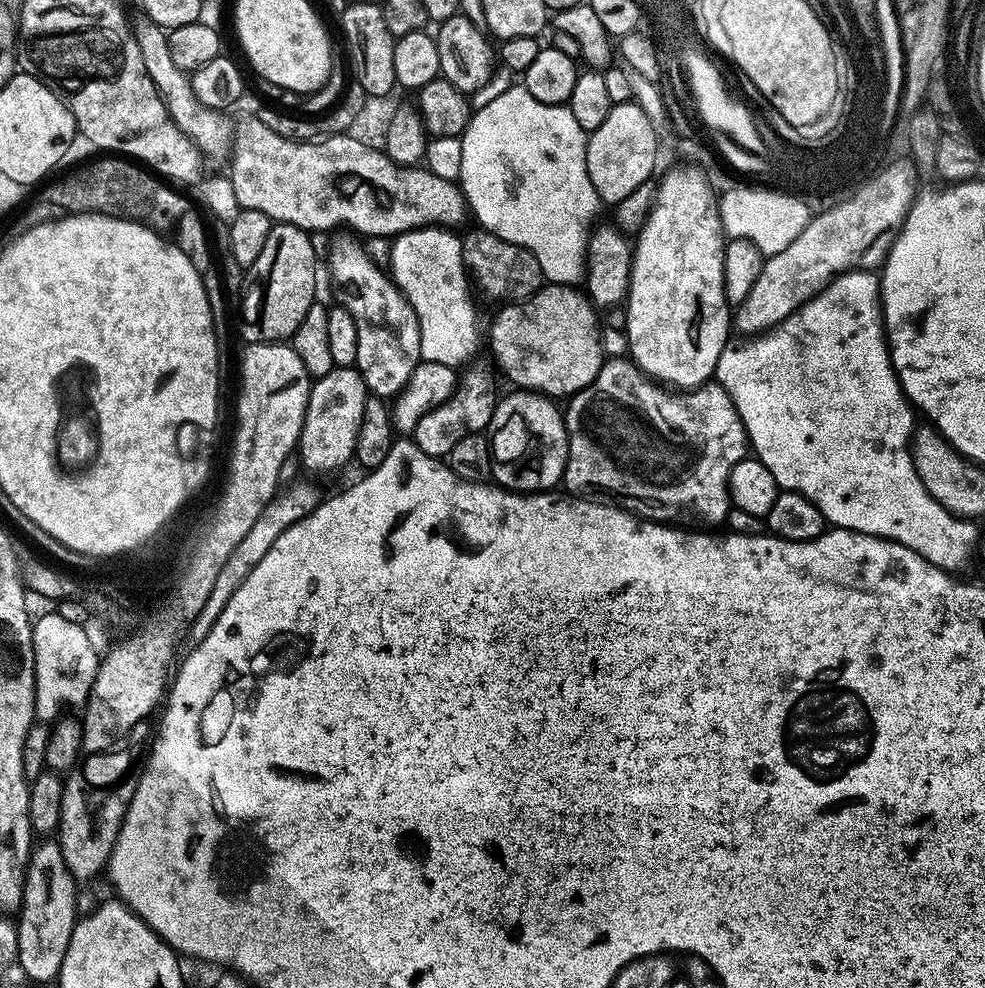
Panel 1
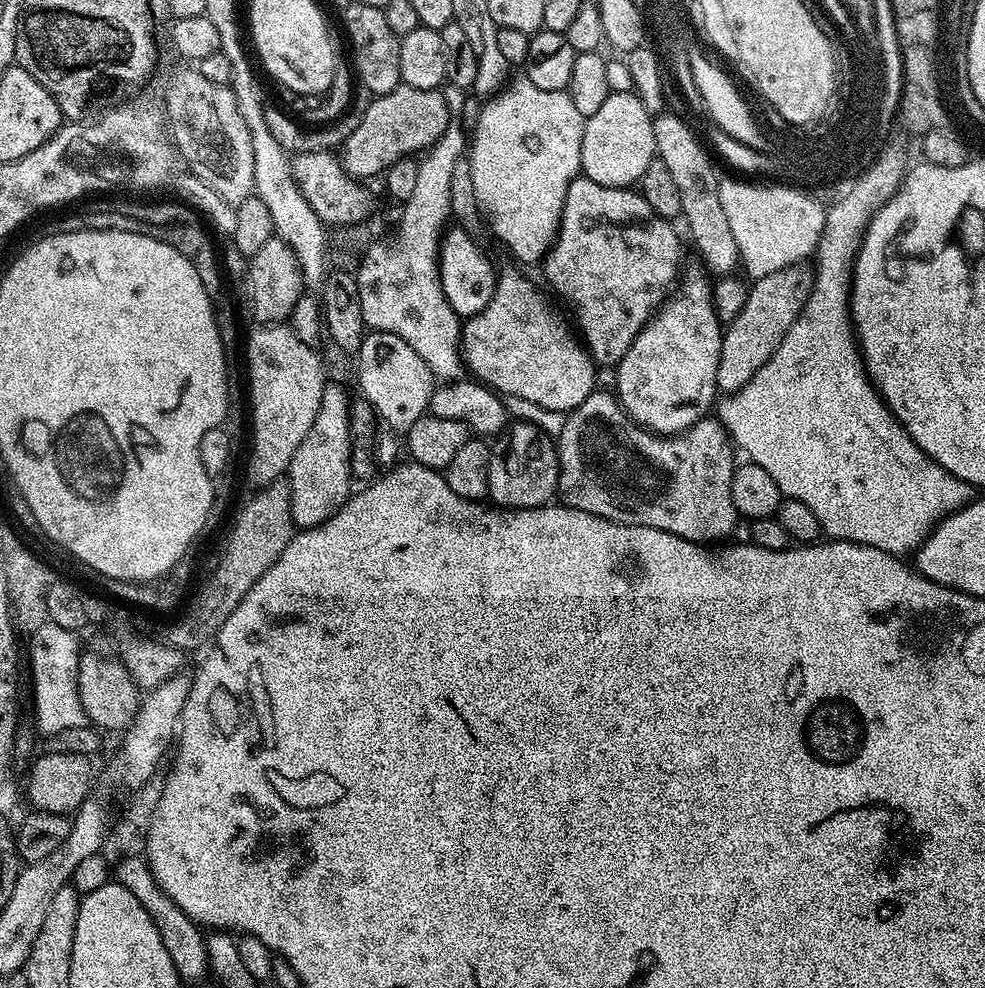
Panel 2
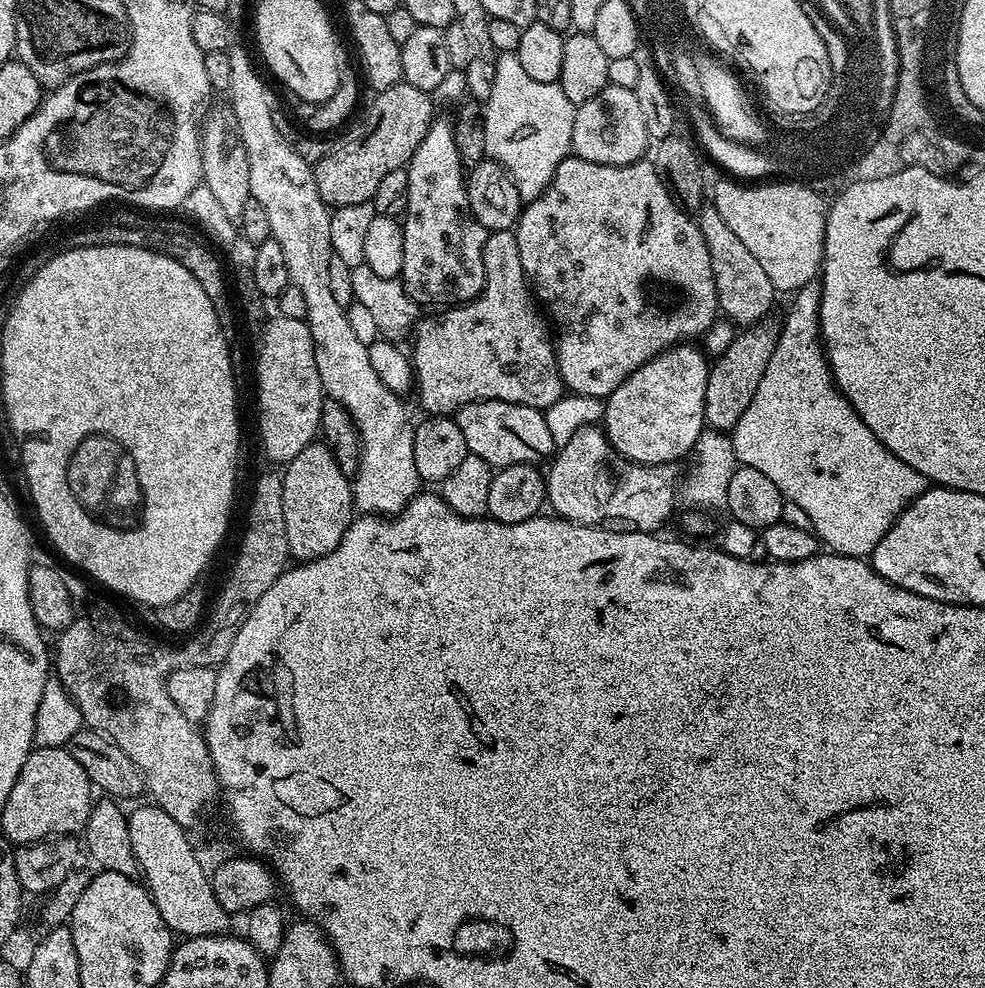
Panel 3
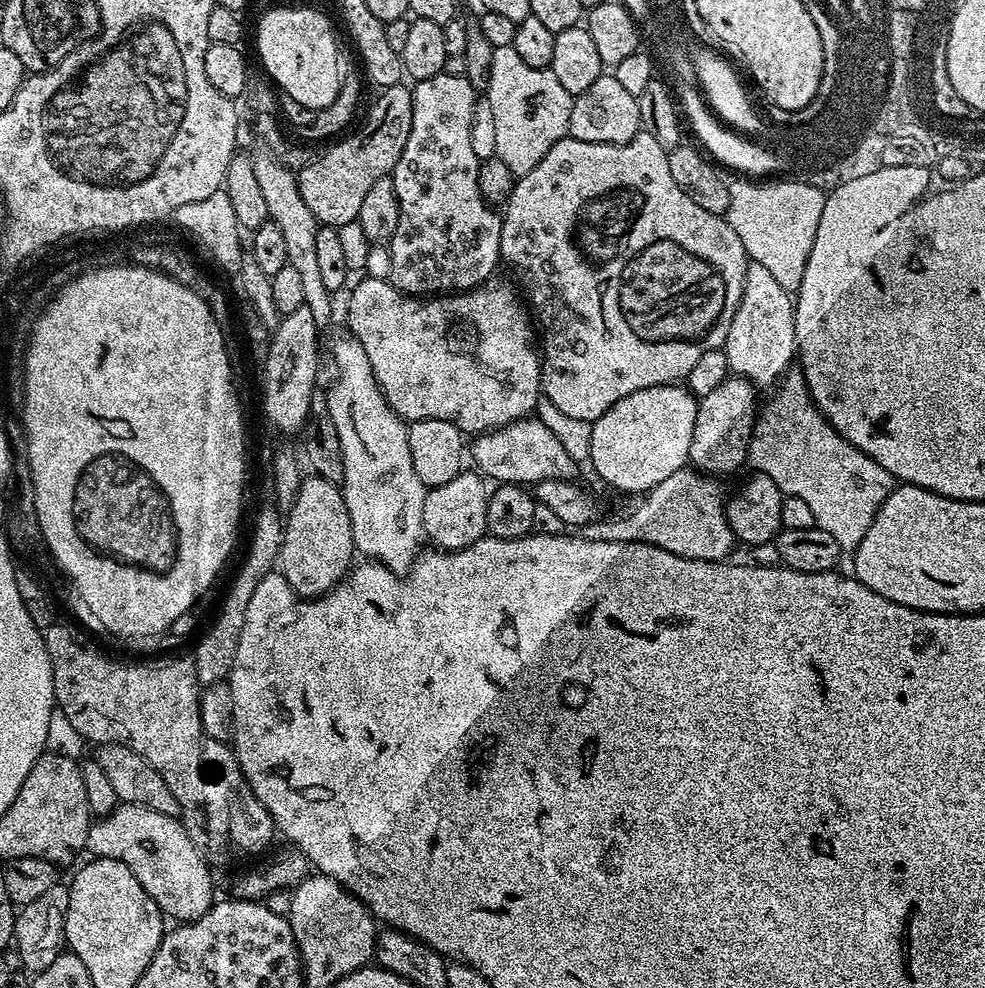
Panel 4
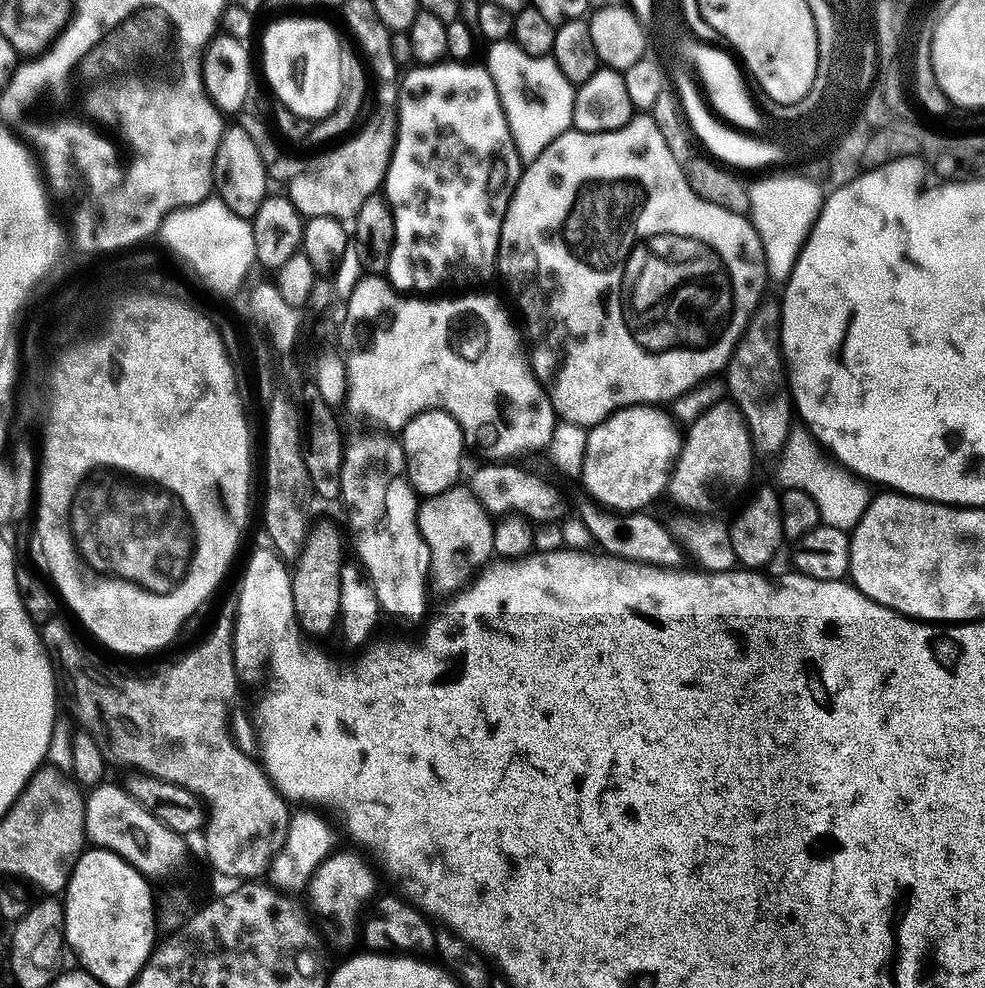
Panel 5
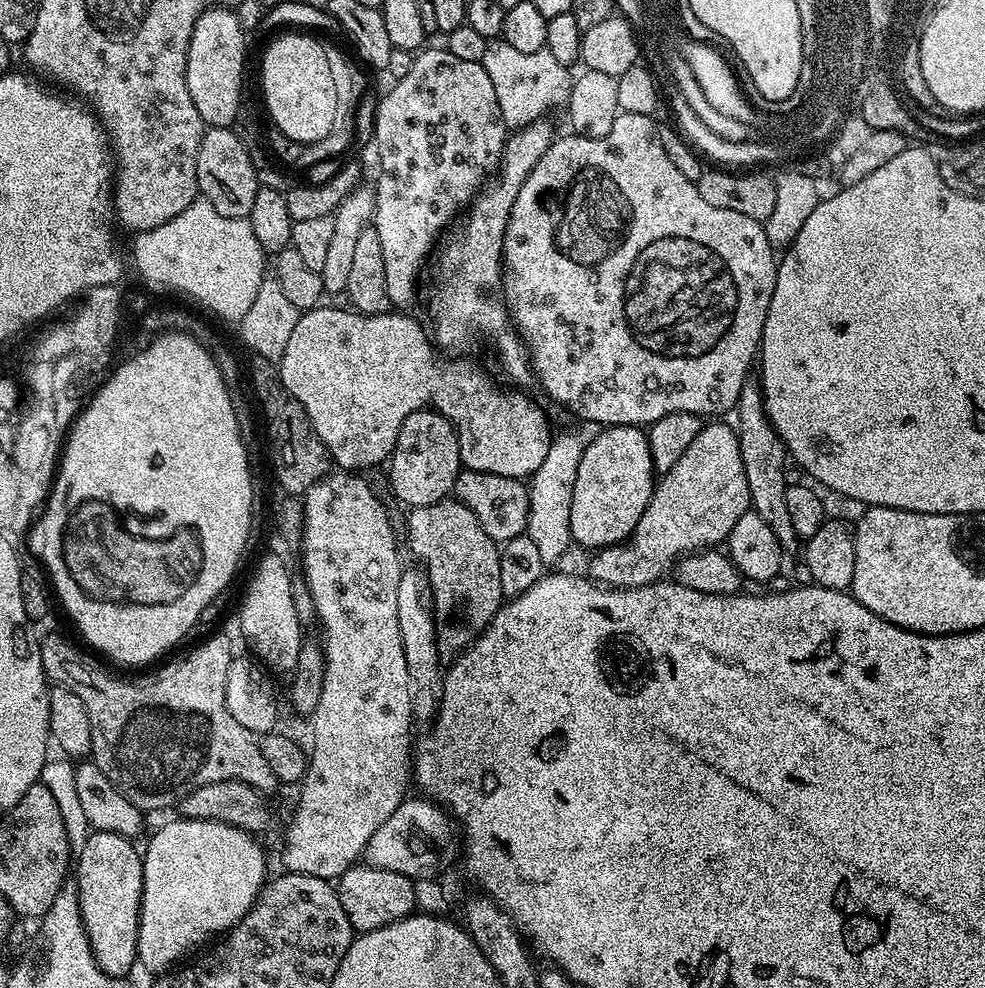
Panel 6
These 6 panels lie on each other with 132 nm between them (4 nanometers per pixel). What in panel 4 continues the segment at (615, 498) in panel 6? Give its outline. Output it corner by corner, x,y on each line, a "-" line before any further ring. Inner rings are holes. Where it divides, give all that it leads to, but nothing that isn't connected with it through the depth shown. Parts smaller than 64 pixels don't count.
679,383
650,386
646,390
634,390
634,394
626,394
602,418
591,421
593,437
590,438
588,460
592,468
612,488
620,492
640,492
647,494
651,489
665,481
678,469
688,464
690,438
694,438
694,418
696,417
697,397

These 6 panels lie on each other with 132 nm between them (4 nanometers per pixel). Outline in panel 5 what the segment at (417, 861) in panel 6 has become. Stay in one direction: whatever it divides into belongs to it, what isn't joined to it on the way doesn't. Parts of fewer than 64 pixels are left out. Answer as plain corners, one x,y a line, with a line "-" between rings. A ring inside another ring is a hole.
333,851
332,855
320,863
318,870
314,872
306,885
306,893
308,892
309,901
307,900
307,903
310,905
311,911
317,917
320,915
322,919
329,920
340,931
341,938
348,940
355,928
357,931
358,921
361,919
366,905
377,895
376,876
368,869
367,862
359,856
359,854
361,855
359,851
356,851
357,853
340,851

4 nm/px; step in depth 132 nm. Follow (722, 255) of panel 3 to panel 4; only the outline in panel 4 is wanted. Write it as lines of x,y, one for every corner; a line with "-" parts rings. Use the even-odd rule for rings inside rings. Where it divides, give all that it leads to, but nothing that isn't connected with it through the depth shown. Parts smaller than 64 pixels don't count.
749,263
744,275
742,298
738,310
734,310
730,334
726,334
723,346
729,373
746,378
757,389
771,389
793,365
796,356
795,317
793,293
782,290
766,266

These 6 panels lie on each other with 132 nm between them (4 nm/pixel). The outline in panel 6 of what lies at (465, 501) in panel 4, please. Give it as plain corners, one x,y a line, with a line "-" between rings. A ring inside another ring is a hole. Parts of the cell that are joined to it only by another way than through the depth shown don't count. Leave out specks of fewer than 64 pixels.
455,498
414,508
407,514
408,544
424,563
422,568
430,589
438,650
445,661
451,662
488,629
505,599
498,578
498,544
482,530
471,510

